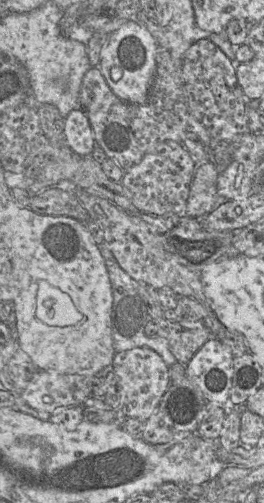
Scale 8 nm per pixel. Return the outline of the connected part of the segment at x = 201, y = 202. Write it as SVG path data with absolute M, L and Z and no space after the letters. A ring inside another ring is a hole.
M212 162L198 164L187 199L186 215L202 219L219 206L218 175L219 172Z

